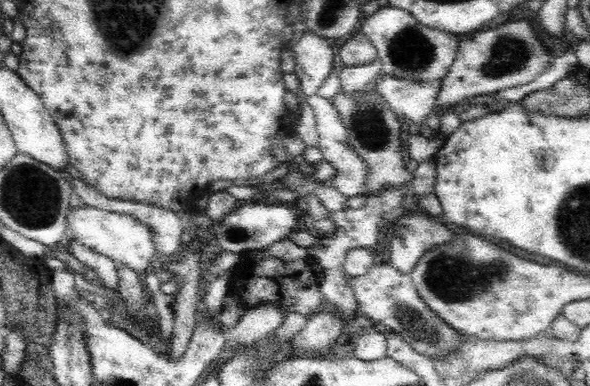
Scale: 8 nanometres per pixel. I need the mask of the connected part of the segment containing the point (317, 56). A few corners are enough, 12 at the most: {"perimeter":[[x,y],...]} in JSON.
{"perimeter":[[305,32],[292,46],[303,99],[339,66],[325,37]]}

